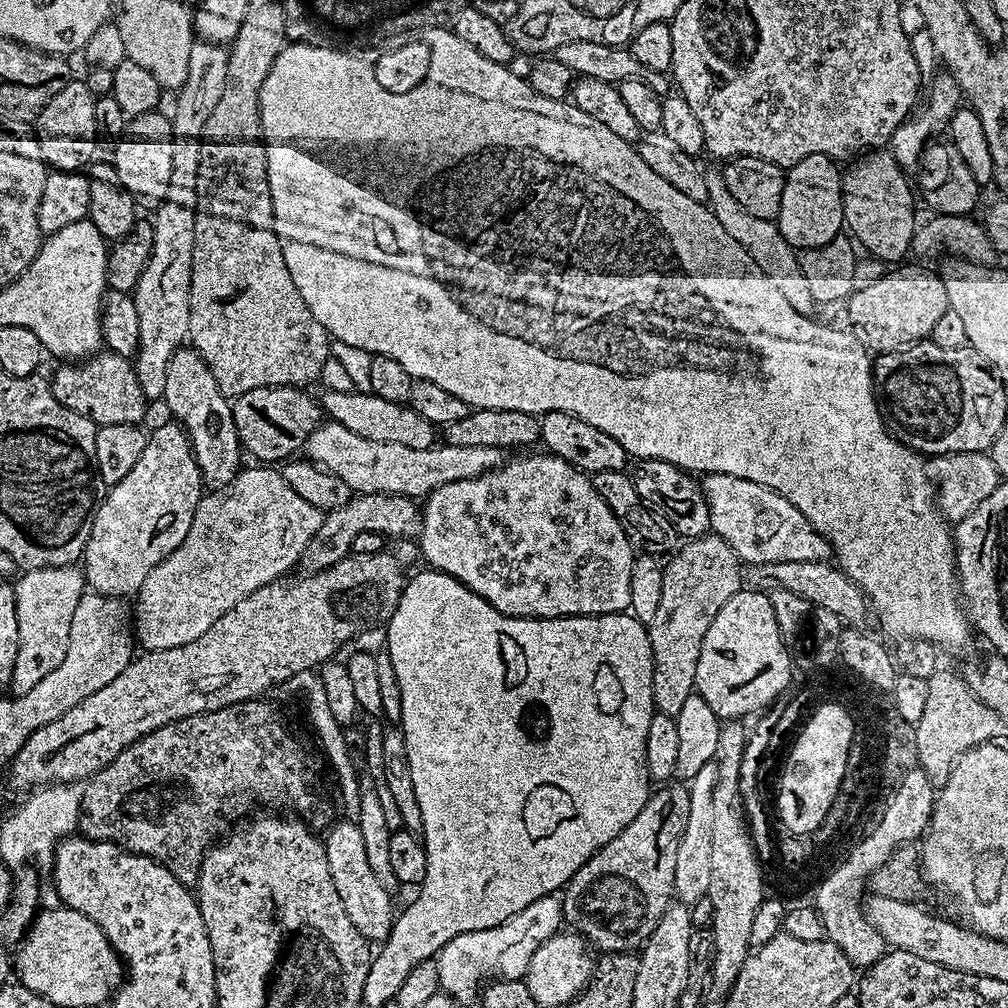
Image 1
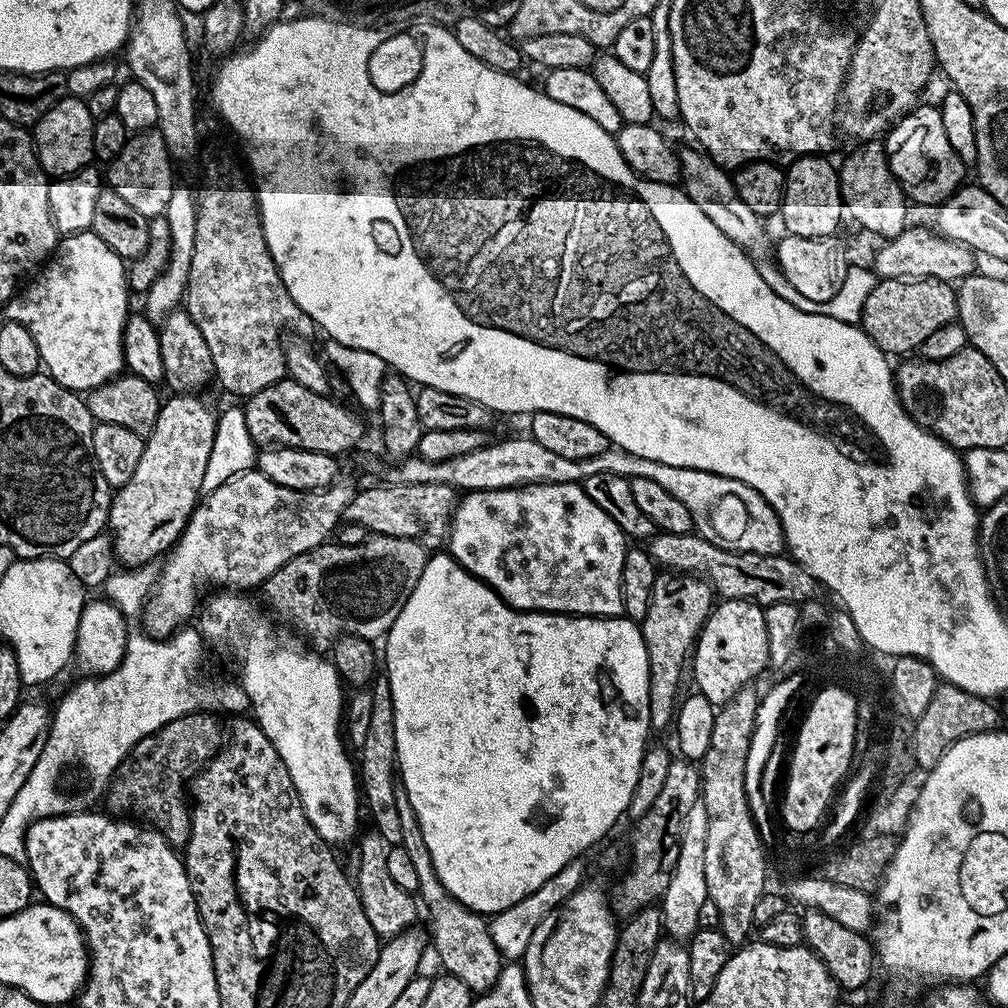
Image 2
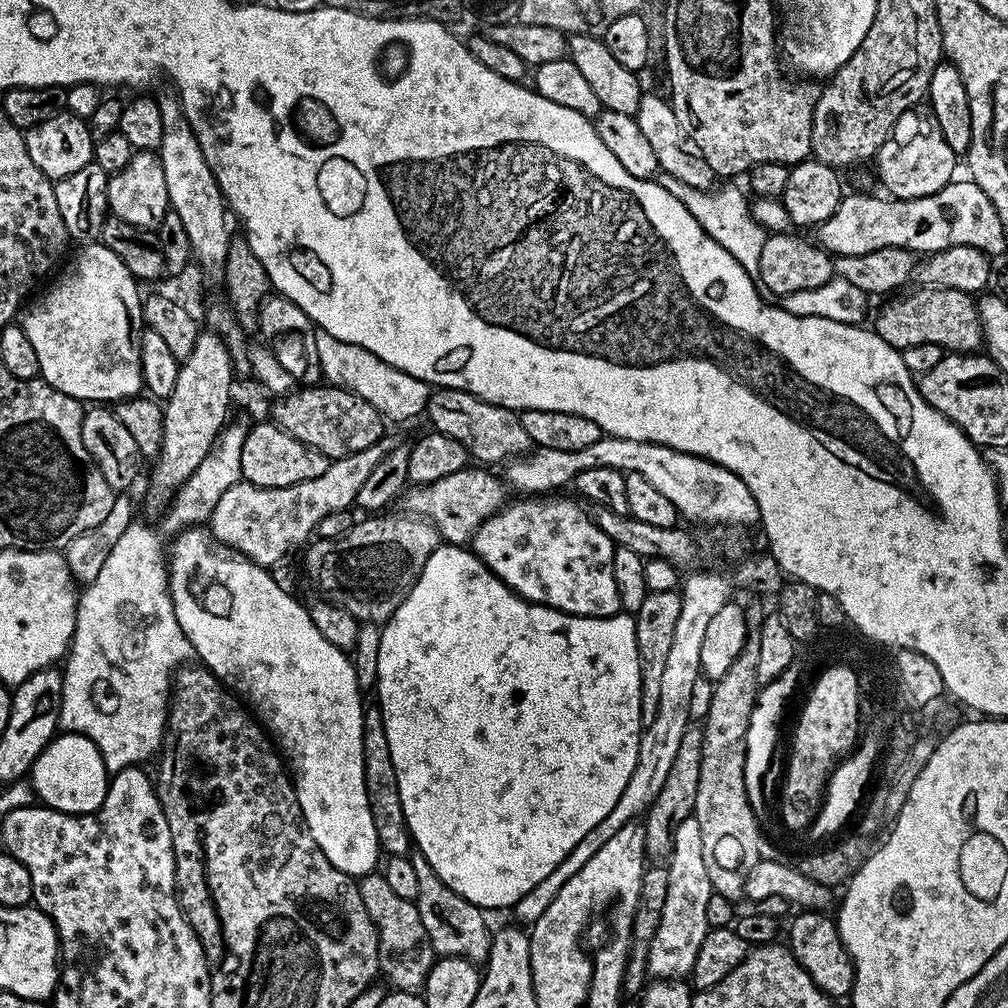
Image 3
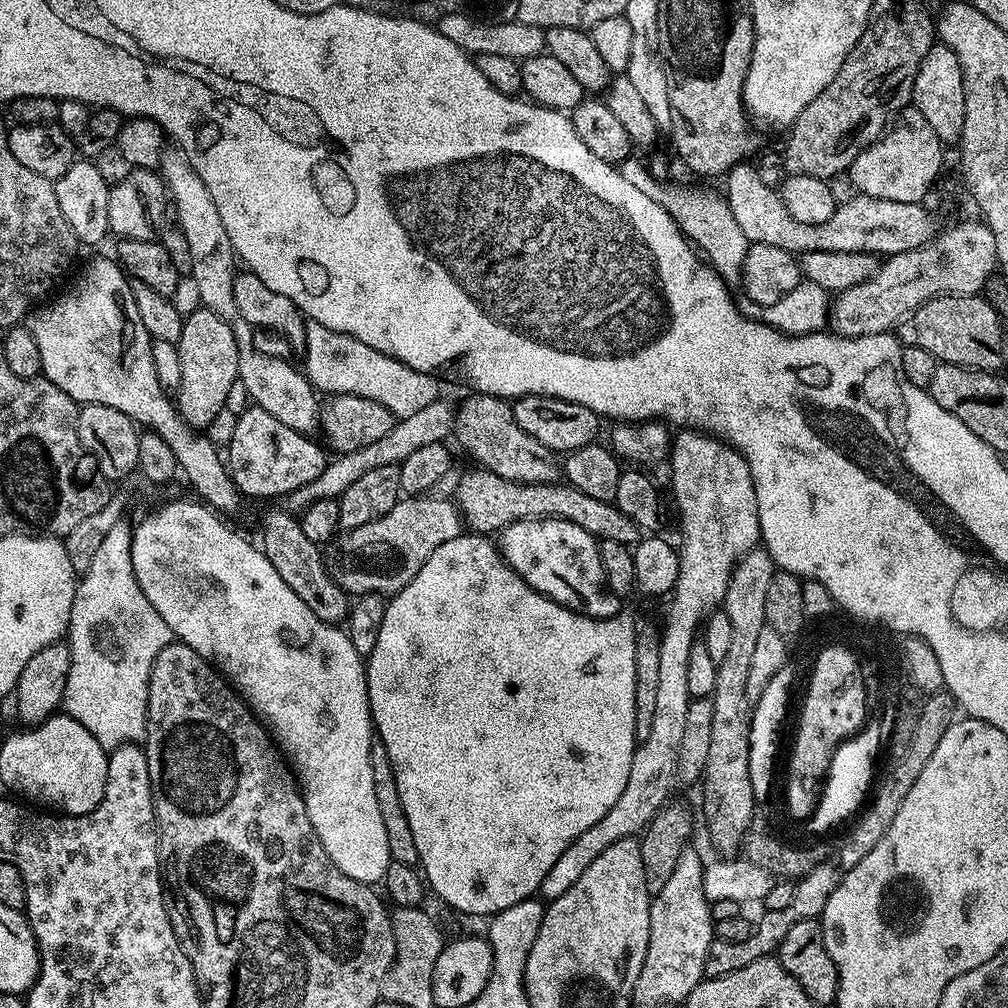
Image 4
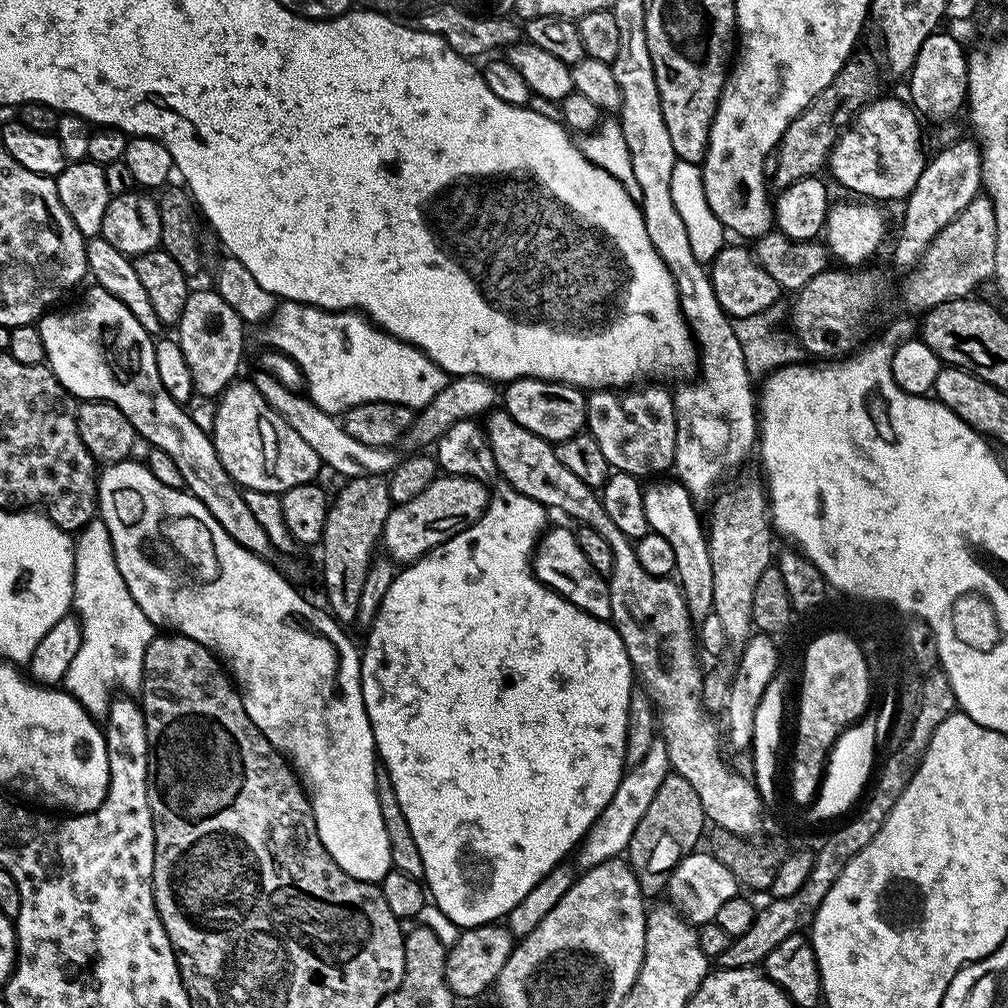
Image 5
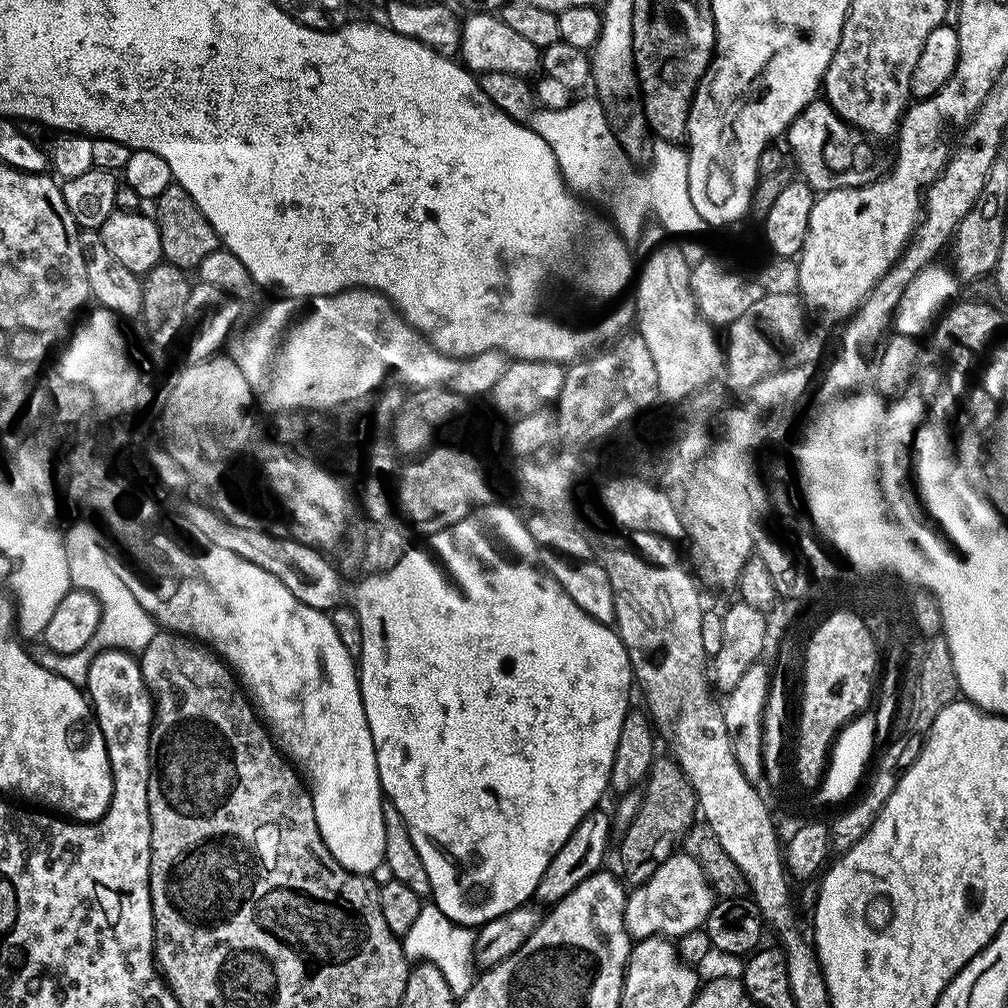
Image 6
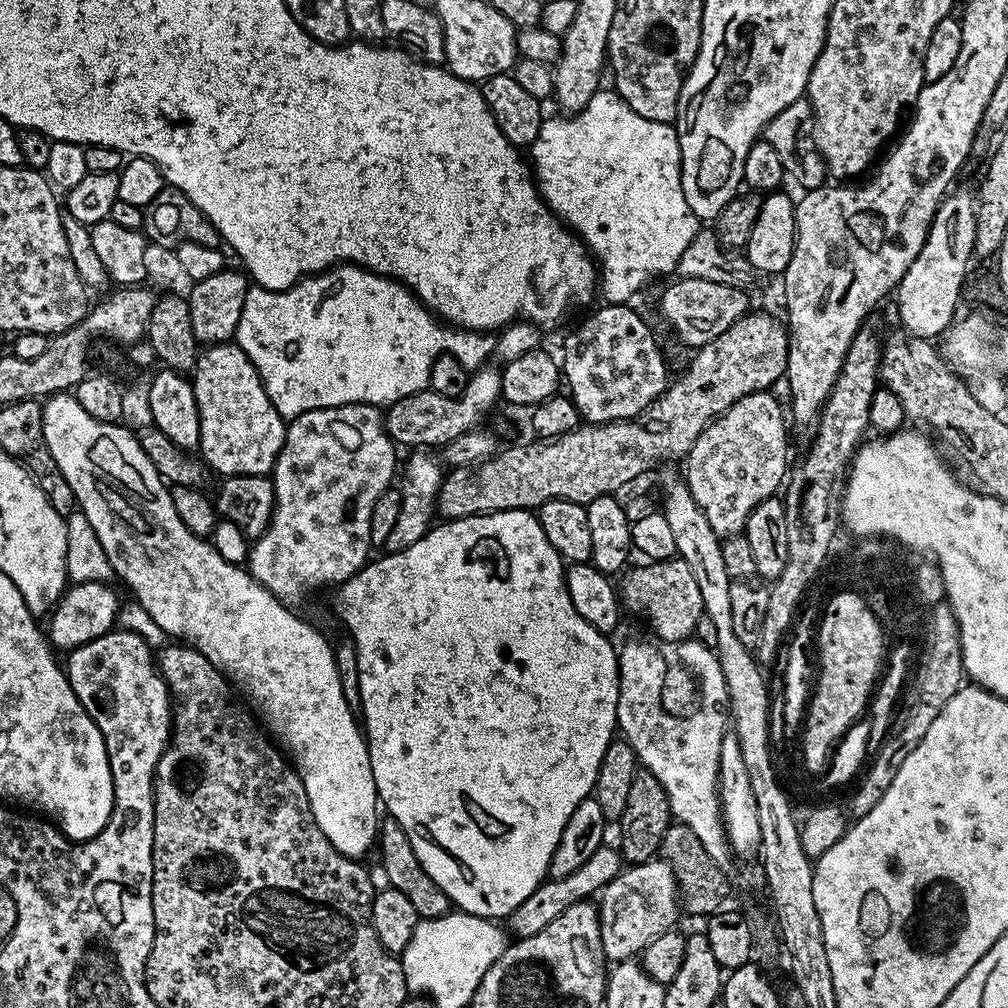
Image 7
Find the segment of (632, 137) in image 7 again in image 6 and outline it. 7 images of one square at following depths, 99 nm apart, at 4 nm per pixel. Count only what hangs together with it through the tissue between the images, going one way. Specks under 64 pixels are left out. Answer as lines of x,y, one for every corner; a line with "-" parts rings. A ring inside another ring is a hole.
577,99
562,110
540,108
532,113
530,121
530,127
544,139
550,150
554,150
558,170
569,189
581,198
597,200
616,231
625,238
639,237
651,212
656,215
653,216
655,223
665,233
696,236
705,231
704,220
698,210
694,210
694,202
690,202
687,151
679,143
657,139
656,145
650,148
652,165
639,176
628,165
631,164
629,157
624,155
603,104
599,99
591,99

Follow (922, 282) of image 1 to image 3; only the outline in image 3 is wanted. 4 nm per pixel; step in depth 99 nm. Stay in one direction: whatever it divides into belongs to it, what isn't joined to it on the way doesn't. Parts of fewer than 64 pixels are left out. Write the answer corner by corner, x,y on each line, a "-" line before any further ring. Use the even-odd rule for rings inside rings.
920,286
917,289
917,292
892,298
897,300
890,301
877,314
874,330
882,342
901,350
921,346
922,343
934,343
948,354
972,354
983,345
980,310
977,301
969,293
931,286

